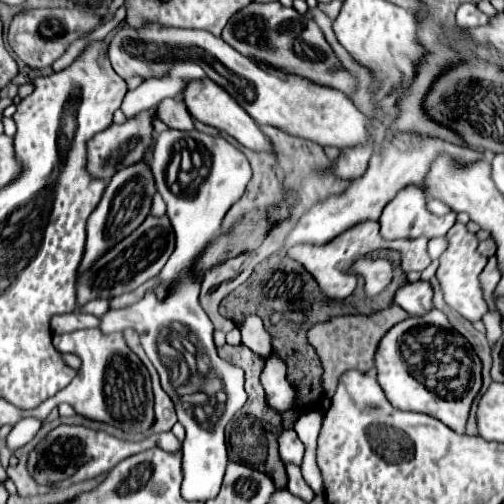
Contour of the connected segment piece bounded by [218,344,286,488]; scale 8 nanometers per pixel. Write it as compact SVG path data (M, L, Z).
M222 346L218 348L218 354L220 358L228 360L230 364L234 366L240 366L244 372L246 372L246 394L248 394L248 400L246 404L242 406L242 412L238 414L236 418L236 426L232 426L232 434L228 438L228 444L230 444L230 458L232 460L238 460L244 462L244 464L250 464L262 472L266 472L276 488L284 488L286 486L286 470L284 470L284 464L278 456L278 436L282 432L282 416L270 408L266 404L266 394L264 394L264 388L260 384L260 372L264 368L264 358L254 354L250 348L246 346Z

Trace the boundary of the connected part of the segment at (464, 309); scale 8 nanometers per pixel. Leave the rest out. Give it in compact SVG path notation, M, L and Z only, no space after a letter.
M454 224L450 228L450 232L446 234L446 240L448 240L448 248L442 252L440 266L436 270L436 278L440 282L442 296L444 296L446 304L450 308L454 308L460 316L464 316L470 322L476 322L488 312L488 306L482 298L480 282L478 282L478 276L484 270L488 260L478 254L478 250L476 250L478 248L478 238L472 232L468 232L464 224Z

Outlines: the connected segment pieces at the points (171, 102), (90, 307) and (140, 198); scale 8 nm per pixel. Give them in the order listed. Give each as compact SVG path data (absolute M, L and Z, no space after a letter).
M166 98L156 106L158 120L162 120L168 128L176 130L194 130L194 118L190 116L184 102L178 102L176 98Z
M96 298L96 300L90 300L88 304L84 304L78 312L84 312L84 314L92 314L92 316L102 316L108 312L108 300L102 300L102 298Z
M134 164L112 176L112 180L108 182L102 194L98 208L90 214L90 220L86 226L88 240L86 240L86 252L80 264L80 272L90 268L90 264L94 264L106 250L110 250L116 242L132 234L146 220L146 216L150 214L150 202L152 202L154 192L156 192L154 178L152 178L150 166L146 164Z

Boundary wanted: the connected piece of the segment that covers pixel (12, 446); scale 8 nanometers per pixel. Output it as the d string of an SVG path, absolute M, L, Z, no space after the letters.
M26 418L26 420L20 420L18 424L14 424L10 434L6 436L8 450L16 452L18 448L24 448L38 434L40 426L42 426L42 422L36 418Z

